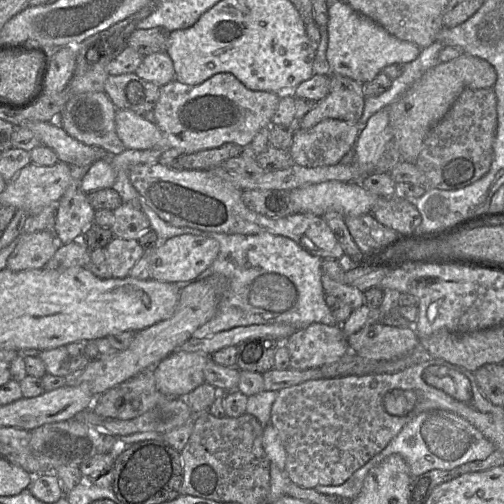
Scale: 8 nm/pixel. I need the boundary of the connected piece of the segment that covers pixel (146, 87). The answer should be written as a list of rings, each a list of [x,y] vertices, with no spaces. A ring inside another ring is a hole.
[[[135,73],[109,76],[104,85],[116,109],[131,110],[141,116],[154,110],[161,87],[142,79]]]

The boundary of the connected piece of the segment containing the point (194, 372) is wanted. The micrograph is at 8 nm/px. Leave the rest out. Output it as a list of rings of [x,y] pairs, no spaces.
[[[176,350],[154,367],[157,389],[168,397],[185,397],[204,383],[204,368],[211,355]]]

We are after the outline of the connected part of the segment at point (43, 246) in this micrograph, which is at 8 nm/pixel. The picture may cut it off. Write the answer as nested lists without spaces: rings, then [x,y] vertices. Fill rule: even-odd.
[[[52,231],[25,235],[8,258],[6,267],[12,271],[43,268],[59,247],[60,242]]]

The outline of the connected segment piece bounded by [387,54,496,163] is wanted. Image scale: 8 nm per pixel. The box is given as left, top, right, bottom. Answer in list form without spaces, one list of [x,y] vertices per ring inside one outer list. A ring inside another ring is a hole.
[[[466,54],[439,63],[426,71],[419,80],[387,105],[394,141],[402,161],[415,163],[427,134],[445,116],[463,90],[491,88],[495,81],[496,72],[491,64]]]

